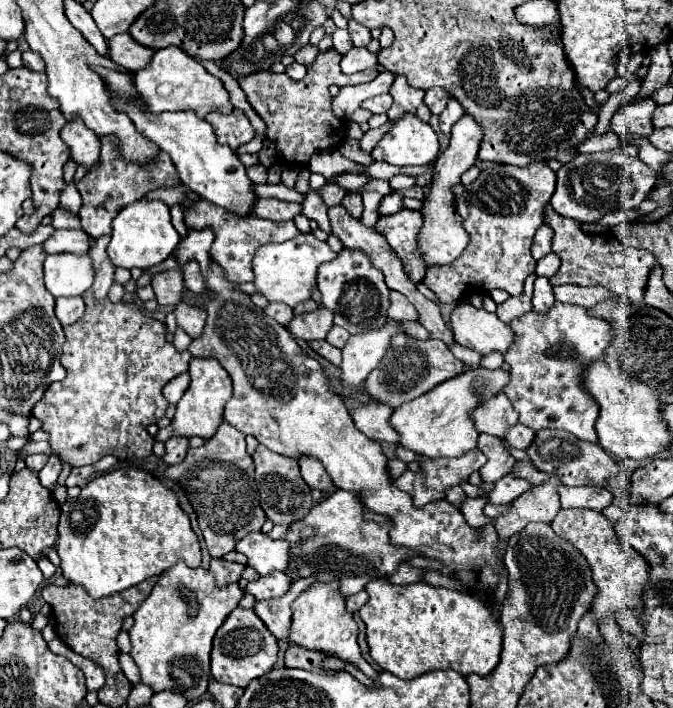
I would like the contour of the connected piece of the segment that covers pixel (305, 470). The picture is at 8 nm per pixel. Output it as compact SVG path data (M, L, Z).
M307 457L307 459L299 461L299 467L301 467L301 475L303 475L305 483L311 489L319 489L321 493L329 493L333 489L331 477L323 469L323 465L319 465L319 461L311 461L311 457Z

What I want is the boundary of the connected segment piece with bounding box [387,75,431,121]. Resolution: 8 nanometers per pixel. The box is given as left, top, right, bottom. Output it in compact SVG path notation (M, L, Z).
M395 75L395 81L393 81L389 93L393 95L393 105L391 105L391 109L387 111L389 119L399 119L403 113L409 111L409 113L415 113L421 121L429 121L431 111L429 111L429 107L427 107L425 101L423 101L425 91L413 89L413 87L407 83L407 77Z

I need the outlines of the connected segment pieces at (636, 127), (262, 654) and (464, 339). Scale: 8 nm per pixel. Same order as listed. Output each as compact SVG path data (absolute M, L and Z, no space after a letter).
M647 97L647 99L635 99L627 105L623 105L613 121L611 121L611 129L621 137L623 143L627 143L627 137L631 135L649 135L653 131L653 123L651 123L651 115L657 109L657 103Z
M233 609L225 623L217 629L211 651L211 675L217 681L245 687L251 679L257 679L273 669L277 663L277 639L265 629L265 623L251 609Z
M473 305L455 307L451 313L451 329L459 345L477 351L481 357L495 351L505 355L515 343L515 333L509 325L499 321L495 313L475 309Z

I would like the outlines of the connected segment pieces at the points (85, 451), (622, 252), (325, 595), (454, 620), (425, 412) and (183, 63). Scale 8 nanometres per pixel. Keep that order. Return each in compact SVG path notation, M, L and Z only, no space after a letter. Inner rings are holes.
M91 291L83 293L83 301L85 315L77 323L65 327L67 341L63 343L61 365L67 369L67 377L55 385L49 385L43 401L35 405L33 417L37 417L43 423L41 429L49 433L49 445L53 453L67 461L71 467L97 463L105 455L115 455L117 459L145 459L153 453L151 447L155 443L145 427L165 417L169 407L161 389L175 375L187 371L191 353L175 351L175 347L165 339L165 323L145 315L145 311L135 303L111 303L109 299L95 301Z
M547 209L547 225L553 229L553 253L561 257L559 271L565 273L567 283L575 285L601 285L621 297L631 299L633 303L643 301L643 285L647 283L647 273L655 263L655 257L643 249L623 245L613 233L589 235L583 233L581 225L571 219L557 215L553 209Z
M313 583L307 591L303 591L293 601L291 609L293 609L293 621L291 621L291 629L289 629L289 643L301 645L311 651L321 651L325 655L339 657L347 663L353 663L367 677L371 677L371 679L377 677L377 671L361 657L361 651L357 645L357 625L345 609L345 599L339 597L339 585Z
M387 579L371 581L365 591L369 593L369 601L361 607L359 615L367 627L367 645L371 657L383 671L389 671L401 679L415 679L435 669L453 669L465 677L469 673L487 675L497 667L501 653L501 627L491 617L491 613L487 613L485 605L469 593L459 593L445 587L431 587L423 581L397 587L391 585Z
M483 367L469 369L445 383L439 383L425 395L399 405L393 411L389 423L399 433L399 445L409 451L425 455L429 459L459 457L461 453L477 445L479 433L475 431L473 421L469 419L471 409L491 399L493 395L501 393L507 383L509 383L509 373L501 369L495 369L495 371L489 371Z
M179 47L157 49L151 57L151 63L135 73L135 87L153 115L161 115L163 111L191 109L197 113L197 117L205 117L211 111L231 113L233 109L223 83L217 77L213 77L199 61L183 53Z

